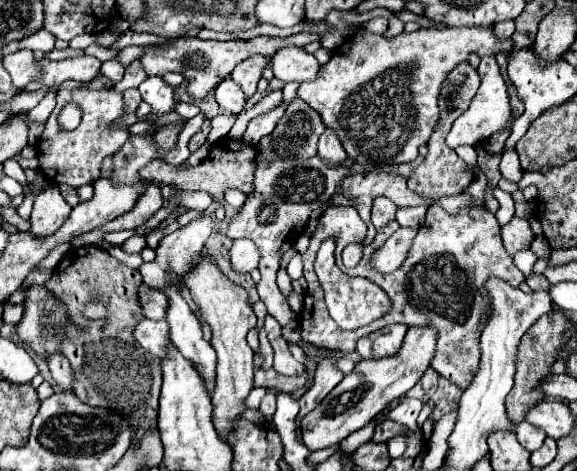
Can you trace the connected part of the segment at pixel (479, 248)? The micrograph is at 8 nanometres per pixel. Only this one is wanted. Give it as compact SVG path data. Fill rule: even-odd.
M431 205L427 209L427 219L419 227L417 237L413 239L413 245L407 253L407 259L403 265L391 273L383 275L371 267L371 255L376 250L383 247L383 243L399 229L397 221L387 223L385 227L377 229L377 237L371 245L363 248L363 258L360 263L351 269L343 269L341 252L347 243L353 241L363 241L365 237L365 221L359 217L359 213L353 207L331 206L327 209L321 219L315 235L311 237L311 243L307 251L301 255L303 257L303 275L309 283L307 293L305 293L305 309L299 317L299 329L303 341L315 345L315 347L325 347L333 351L353 351L357 339L363 335L377 331L385 327L387 323L405 323L407 327L413 325L427 325L435 327L439 331L437 337L437 351L431 361L431 367L457 383L461 389L465 389L479 365L479 335L485 327L485 319L489 313L489 299L483 289L483 283L489 275L497 275L517 287L521 281L525 281L523 273L515 269L513 259L505 253L503 243L501 243L501 225L497 223L495 215L489 213L487 207L483 209L463 209L463 213L451 215L447 213L441 205ZM330 235L337 236L335 239L335 261L337 267L351 277L362 277L377 283L389 297L391 297L391 309L387 315L383 315L379 321L355 329L355 331L343 331L337 327L337 323L331 319L327 313L325 297L323 297L323 287L319 285L319 279L315 277L315 255L319 245ZM429 281L431 283L423 283ZM423 319L423 321L419 321Z

